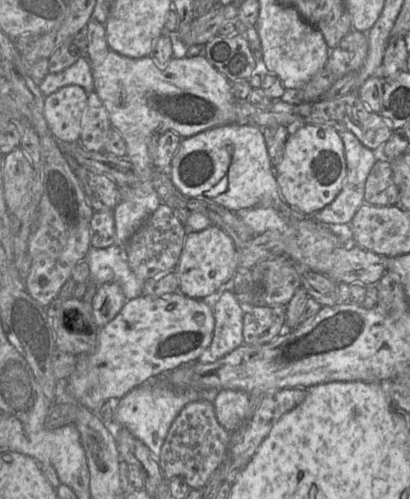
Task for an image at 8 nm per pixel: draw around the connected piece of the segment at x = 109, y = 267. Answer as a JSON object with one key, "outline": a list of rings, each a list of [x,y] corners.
{"outline":[[[117,245],[107,248],[90,247],[85,261],[90,269],[88,282],[98,287],[105,283],[115,283],[120,286],[127,300],[142,295],[144,281],[137,279],[131,271],[124,247]]]}

